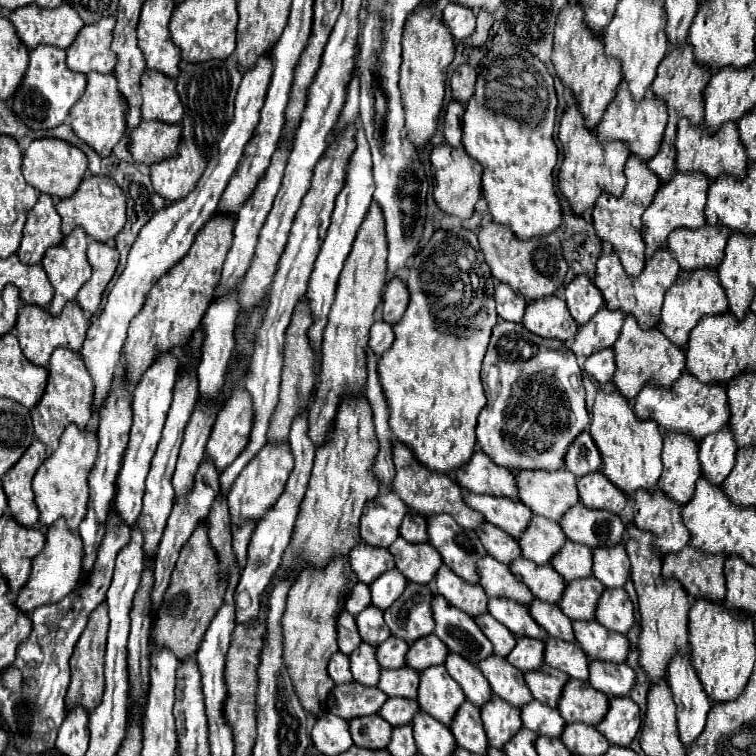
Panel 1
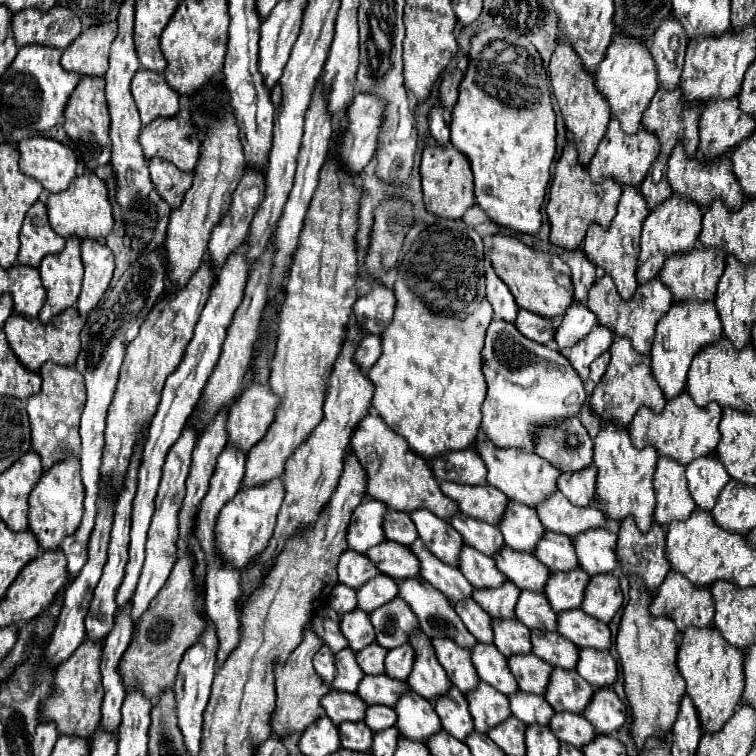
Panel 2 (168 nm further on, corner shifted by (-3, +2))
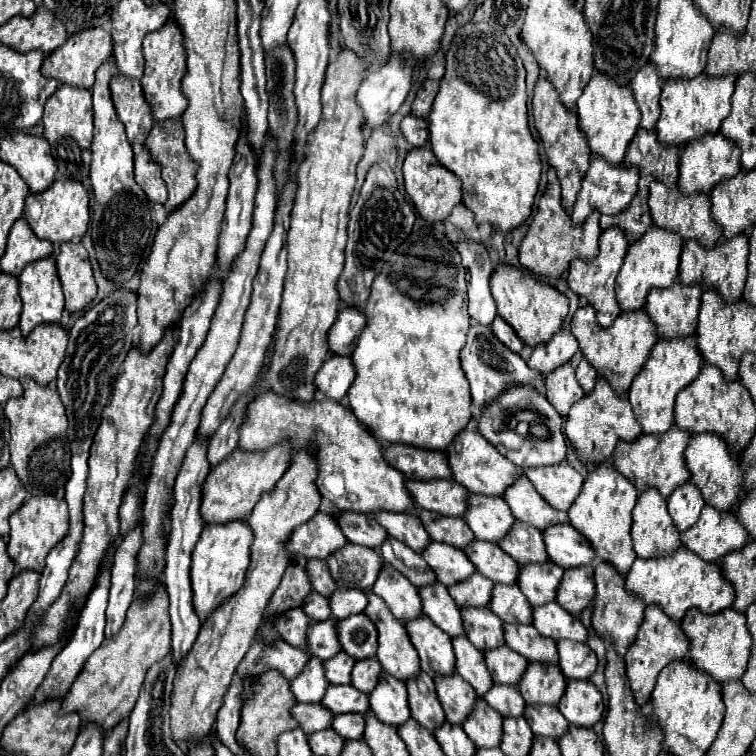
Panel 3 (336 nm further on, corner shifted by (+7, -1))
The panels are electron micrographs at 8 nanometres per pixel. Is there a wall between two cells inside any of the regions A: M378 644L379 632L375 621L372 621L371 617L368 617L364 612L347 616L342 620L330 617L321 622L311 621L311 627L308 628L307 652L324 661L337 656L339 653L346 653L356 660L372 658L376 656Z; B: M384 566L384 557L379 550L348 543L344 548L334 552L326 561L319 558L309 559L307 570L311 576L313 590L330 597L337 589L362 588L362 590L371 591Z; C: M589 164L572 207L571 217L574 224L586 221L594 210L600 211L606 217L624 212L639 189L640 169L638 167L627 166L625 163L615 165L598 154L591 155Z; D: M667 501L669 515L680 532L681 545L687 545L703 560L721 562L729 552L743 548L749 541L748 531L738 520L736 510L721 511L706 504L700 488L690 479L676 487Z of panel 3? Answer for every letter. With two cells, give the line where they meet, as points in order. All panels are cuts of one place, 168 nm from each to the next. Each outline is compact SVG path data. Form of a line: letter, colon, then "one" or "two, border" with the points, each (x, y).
A: two, border (339, 620), (337, 622), (337, 631), (339, 644), (343, 652)
B: two, border (326, 561), (329, 571), (339, 588)
C: one
D: two, border (706, 504), (693, 524), (680, 533)

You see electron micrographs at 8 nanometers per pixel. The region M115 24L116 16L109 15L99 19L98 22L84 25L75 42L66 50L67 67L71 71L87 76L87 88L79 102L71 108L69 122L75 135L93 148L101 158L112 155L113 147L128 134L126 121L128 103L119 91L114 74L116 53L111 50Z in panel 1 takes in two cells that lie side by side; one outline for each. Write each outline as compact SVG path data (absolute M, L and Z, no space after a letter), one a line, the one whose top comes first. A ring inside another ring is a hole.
M109 15L98 22L86 24L75 42L66 50L66 64L71 71L87 74L114 74L116 53L111 50L116 16Z
M92 72L87 74L87 88L79 102L71 108L69 122L75 135L93 148L101 158L112 155L112 150L125 135L127 131L126 116L128 103L120 94L118 81L115 74L100 74Z

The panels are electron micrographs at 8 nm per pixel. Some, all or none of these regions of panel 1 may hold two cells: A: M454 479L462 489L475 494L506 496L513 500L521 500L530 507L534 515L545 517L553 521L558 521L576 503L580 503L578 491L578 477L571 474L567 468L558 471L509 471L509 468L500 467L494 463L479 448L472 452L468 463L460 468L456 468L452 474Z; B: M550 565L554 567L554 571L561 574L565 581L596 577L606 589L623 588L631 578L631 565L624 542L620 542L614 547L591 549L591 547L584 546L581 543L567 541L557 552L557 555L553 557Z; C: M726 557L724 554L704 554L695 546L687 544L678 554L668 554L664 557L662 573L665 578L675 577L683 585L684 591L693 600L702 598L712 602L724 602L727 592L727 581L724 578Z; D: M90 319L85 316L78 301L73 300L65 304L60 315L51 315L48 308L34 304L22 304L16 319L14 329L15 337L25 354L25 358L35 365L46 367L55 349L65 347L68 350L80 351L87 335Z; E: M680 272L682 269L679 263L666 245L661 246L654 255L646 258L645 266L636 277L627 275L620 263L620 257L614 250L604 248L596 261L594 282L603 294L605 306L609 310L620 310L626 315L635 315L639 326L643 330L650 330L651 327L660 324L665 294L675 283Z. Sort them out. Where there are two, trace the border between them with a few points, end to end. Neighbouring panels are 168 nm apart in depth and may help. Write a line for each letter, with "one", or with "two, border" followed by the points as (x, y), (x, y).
A: two, border (514, 472), (516, 486), (519, 499)
B: two, border (593, 549), (592, 563), (592, 576)
C: one
D: one
E: one

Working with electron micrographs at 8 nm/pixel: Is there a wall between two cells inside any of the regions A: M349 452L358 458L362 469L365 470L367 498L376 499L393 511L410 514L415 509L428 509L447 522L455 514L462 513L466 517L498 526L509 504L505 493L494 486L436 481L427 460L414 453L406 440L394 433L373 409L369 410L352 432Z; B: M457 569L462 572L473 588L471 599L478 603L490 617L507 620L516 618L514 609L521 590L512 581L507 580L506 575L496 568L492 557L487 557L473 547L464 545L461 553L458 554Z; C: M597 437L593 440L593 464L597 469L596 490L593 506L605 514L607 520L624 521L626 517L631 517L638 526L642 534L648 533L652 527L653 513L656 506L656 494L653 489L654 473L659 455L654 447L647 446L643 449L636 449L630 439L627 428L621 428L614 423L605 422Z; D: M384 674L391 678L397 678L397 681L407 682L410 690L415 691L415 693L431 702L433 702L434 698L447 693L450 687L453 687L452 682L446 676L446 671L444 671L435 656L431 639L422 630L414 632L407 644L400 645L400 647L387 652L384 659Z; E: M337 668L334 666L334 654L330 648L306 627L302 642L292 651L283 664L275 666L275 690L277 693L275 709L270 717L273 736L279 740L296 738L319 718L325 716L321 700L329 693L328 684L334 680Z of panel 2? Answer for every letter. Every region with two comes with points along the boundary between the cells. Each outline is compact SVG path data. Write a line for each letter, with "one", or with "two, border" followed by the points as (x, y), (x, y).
A: two, border (439, 482), (438, 485), (441, 492), (453, 501), (459, 512)
B: two, border (507, 580), (494, 587), (473, 588)
C: one
D: two, border (407, 644), (413, 647), (414, 653), (411, 669), (405, 680)
E: two, border (323, 644), (313, 655), (312, 666), (315, 672), (327, 684)

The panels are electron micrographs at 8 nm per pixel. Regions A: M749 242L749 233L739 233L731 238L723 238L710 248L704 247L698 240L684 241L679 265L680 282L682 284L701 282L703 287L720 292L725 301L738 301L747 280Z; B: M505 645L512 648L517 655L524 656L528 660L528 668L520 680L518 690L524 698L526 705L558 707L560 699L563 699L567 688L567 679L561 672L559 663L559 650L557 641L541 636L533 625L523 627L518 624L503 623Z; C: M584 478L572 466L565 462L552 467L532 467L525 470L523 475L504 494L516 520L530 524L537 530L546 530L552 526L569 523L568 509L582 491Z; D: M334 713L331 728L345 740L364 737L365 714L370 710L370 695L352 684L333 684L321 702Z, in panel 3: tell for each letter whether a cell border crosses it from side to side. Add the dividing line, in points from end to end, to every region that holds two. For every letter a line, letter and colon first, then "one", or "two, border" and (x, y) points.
A: one
B: two, border (529, 663), (543, 663), (557, 664)
C: two, border (525, 474), (527, 479), (550, 506), (566, 512)
D: two, border (335, 715), (351, 711), (364, 715)

